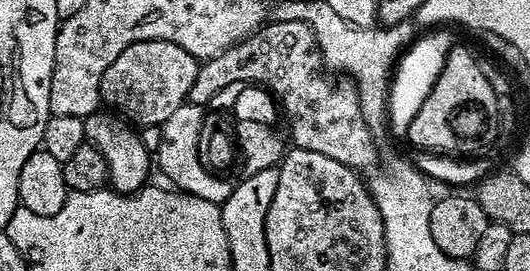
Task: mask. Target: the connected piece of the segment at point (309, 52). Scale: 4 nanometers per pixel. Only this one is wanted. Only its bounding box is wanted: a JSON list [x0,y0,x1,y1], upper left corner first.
[187,23,376,169]

